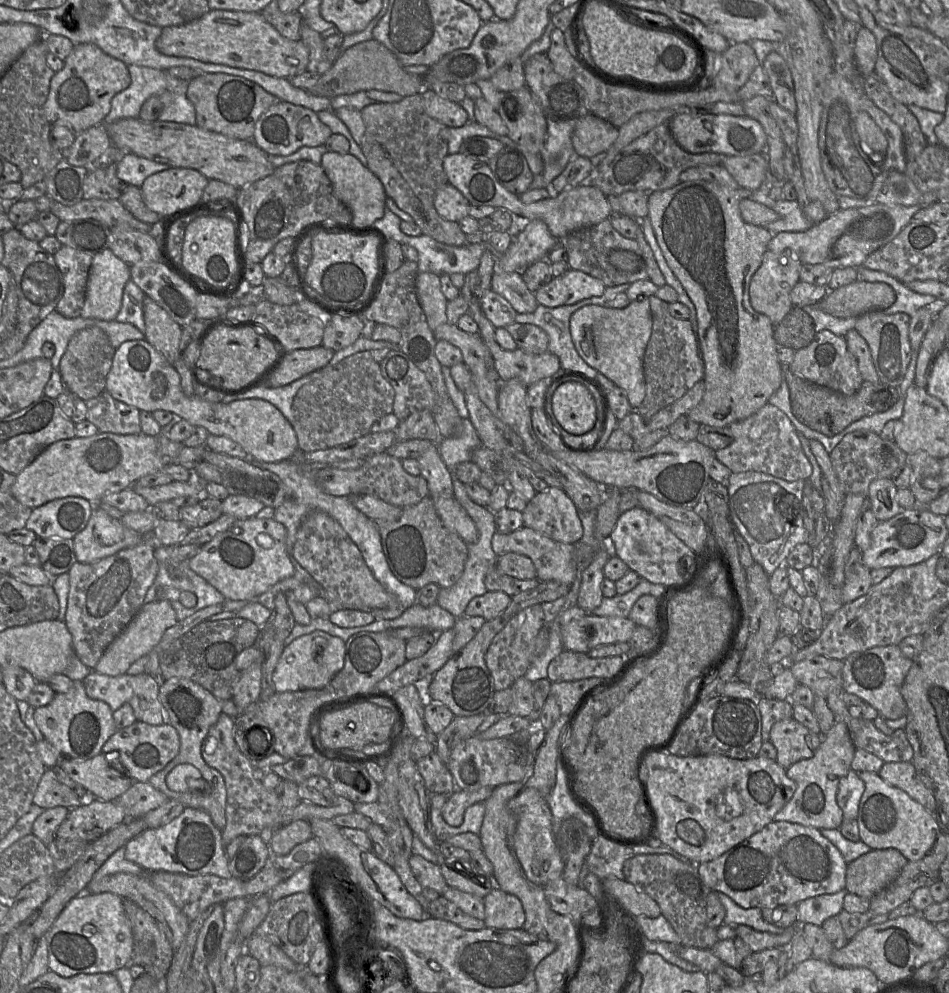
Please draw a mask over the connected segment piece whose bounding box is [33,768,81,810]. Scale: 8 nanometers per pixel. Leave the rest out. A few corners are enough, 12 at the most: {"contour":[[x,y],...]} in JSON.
{"contour":[[47,768],[33,804],[46,810],[70,809],[81,802]]}

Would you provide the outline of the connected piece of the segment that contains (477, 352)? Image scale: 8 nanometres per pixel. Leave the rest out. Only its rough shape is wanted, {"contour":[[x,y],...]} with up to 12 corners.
{"contour":[[449,323],[435,339],[460,349],[479,398],[498,417],[501,379],[477,334]]}

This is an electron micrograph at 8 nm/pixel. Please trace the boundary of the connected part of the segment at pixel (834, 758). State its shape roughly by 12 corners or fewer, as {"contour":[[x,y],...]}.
{"contour":[[837,721],[810,759],[788,769],[797,788],[774,816],[839,829],[839,781],[856,747]]}

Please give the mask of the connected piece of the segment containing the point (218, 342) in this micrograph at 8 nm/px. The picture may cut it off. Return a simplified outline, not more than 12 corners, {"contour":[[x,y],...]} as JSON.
{"contour":[[216,327],[196,365],[227,388],[272,371],[278,346],[249,327]]}

